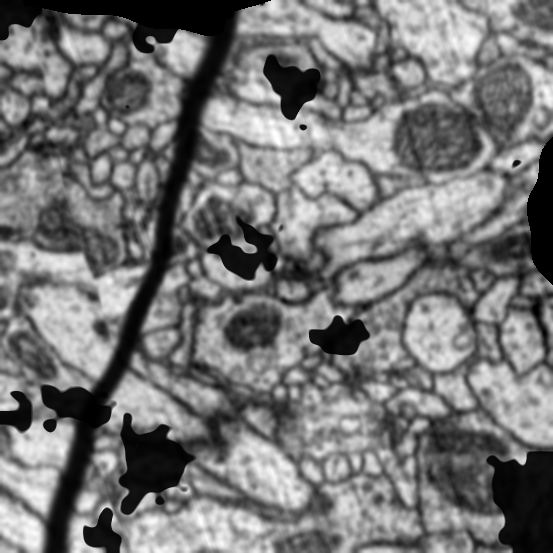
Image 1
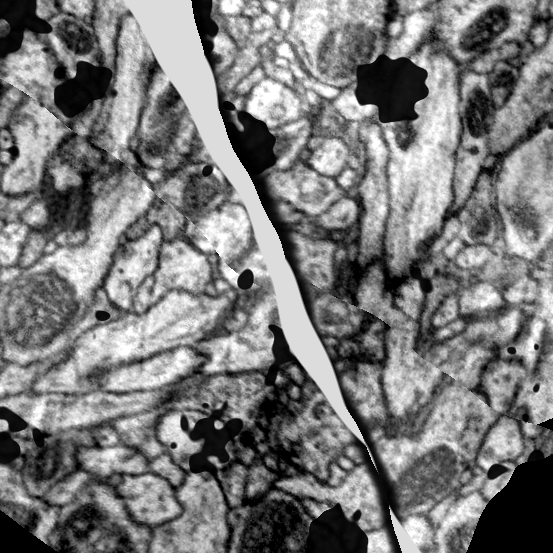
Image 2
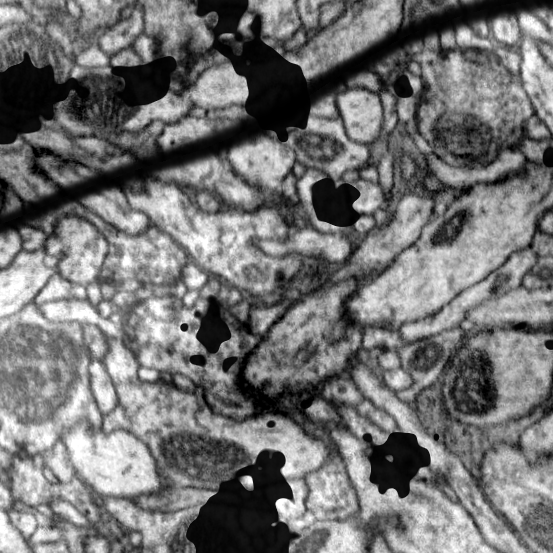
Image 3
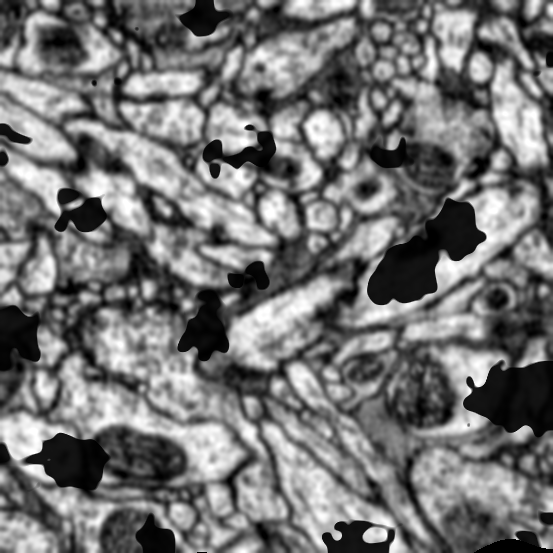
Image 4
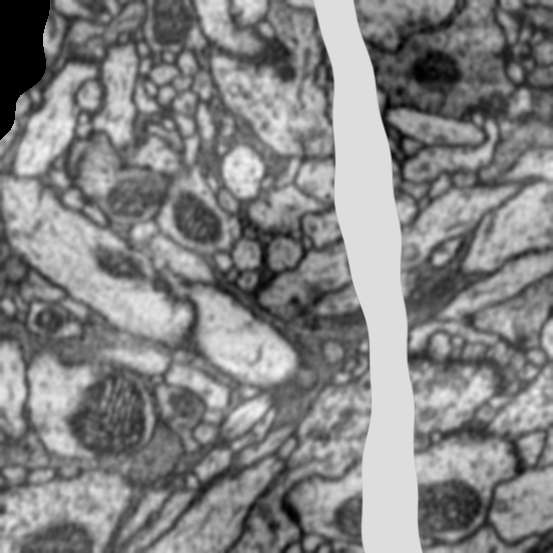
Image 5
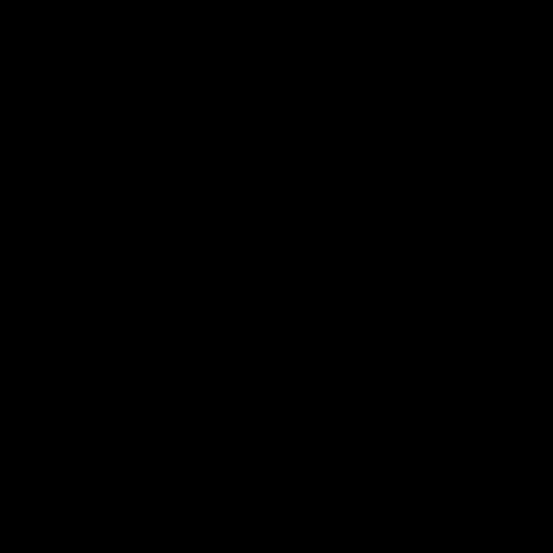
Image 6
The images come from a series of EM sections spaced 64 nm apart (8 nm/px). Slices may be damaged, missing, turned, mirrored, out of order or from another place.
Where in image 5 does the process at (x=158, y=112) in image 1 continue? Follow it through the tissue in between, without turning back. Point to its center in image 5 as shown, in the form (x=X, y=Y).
(x=170, y=23)

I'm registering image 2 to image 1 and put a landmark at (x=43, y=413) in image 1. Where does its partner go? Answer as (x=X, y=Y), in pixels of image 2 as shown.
(x=513, y=150)

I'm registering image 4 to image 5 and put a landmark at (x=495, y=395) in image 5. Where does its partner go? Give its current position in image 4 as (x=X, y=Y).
(x=89, y=341)

